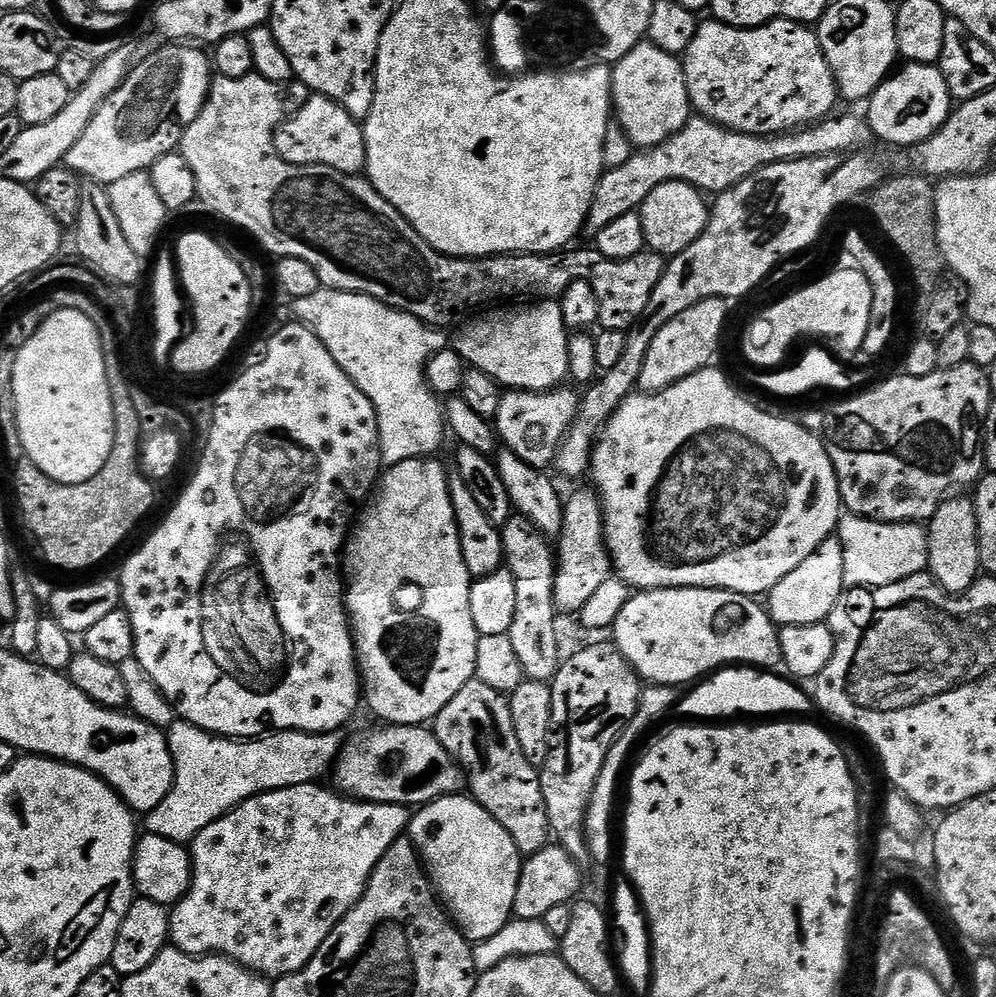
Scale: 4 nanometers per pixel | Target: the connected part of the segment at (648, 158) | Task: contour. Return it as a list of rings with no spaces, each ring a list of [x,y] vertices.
[[[839,116],[822,120],[795,134],[779,136],[743,136],[740,132],[729,132],[712,120],[689,119],[688,125],[666,142],[633,151],[632,157],[622,162],[622,166],[605,171],[596,187],[596,199],[592,201],[583,231],[589,232],[589,237],[596,237],[605,226],[610,226],[610,222],[622,218],[622,214],[637,211],[650,190],[662,186],[662,182],[681,180],[705,194],[719,194],[771,164],[860,150],[867,145],[864,144],[867,140],[873,139],[872,129],[861,117],[859,120],[856,116]]]

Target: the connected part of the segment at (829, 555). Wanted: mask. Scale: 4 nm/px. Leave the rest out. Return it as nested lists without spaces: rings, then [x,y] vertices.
[[[829,538],[806,558],[806,562],[802,562],[802,566],[798,566],[798,570],[790,570],[790,574],[767,593],[766,611],[777,626],[823,624],[845,590],[842,542],[838,538]]]

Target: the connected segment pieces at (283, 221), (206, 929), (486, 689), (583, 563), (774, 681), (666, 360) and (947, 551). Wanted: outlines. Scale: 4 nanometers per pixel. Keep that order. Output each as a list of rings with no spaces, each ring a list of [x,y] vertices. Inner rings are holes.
[[[255,74],[243,76],[242,78],[226,78],[225,76],[217,75],[211,81],[204,103],[200,105],[198,118],[194,118],[190,122],[190,126],[182,134],[178,149],[180,155],[186,158],[190,170],[194,170],[194,182],[196,183],[196,195],[199,203],[204,203],[214,215],[221,216],[224,220],[229,220],[234,227],[241,228],[244,232],[249,232],[266,251],[273,252],[273,257],[289,256],[290,258],[302,258],[302,262],[307,262],[308,265],[314,266],[314,274],[318,274],[323,287],[342,290],[343,292],[361,292],[367,296],[372,296],[375,300],[380,300],[383,304],[388,304],[390,307],[398,309],[399,312],[410,314],[414,318],[421,320],[424,324],[431,324],[433,328],[439,328],[441,330],[448,330],[448,327],[455,320],[461,319],[460,321],[463,321],[469,314],[480,310],[475,310],[475,308],[480,308],[483,304],[492,304],[495,300],[504,300],[500,302],[516,302],[521,298],[527,298],[532,302],[556,300],[562,292],[560,279],[563,278],[564,272],[568,275],[568,278],[585,280],[594,290],[594,294],[598,298],[598,310],[600,311],[599,327],[601,329],[624,332],[631,328],[632,323],[642,314],[642,310],[646,310],[646,302],[650,302],[650,294],[654,294],[654,286],[658,286],[658,282],[664,273],[665,265],[665,261],[651,250],[639,252],[638,254],[634,254],[634,258],[626,258],[625,260],[611,260],[603,256],[601,252],[595,250],[589,250],[589,252],[572,252],[573,250],[568,250],[563,254],[553,255],[551,258],[547,256],[531,256],[525,252],[507,252],[505,256],[482,256],[479,258],[446,256],[444,253],[430,247],[418,234],[418,230],[414,230],[414,226],[410,226],[408,219],[393,204],[386,202],[386,198],[382,198],[382,194],[378,194],[374,190],[374,186],[363,175],[344,174],[337,179],[331,171],[315,168],[314,166],[294,166],[290,162],[286,162],[276,152],[276,129],[278,127],[276,112],[280,112],[284,108],[284,91],[285,89],[281,85],[270,82],[266,78]]]
[[[313,782],[264,792],[261,796],[250,798],[237,808],[230,809],[222,818],[210,822],[206,830],[202,830],[191,840],[192,885],[189,886],[188,893],[171,909],[168,922],[171,943],[179,952],[188,956],[226,956],[249,972],[265,978],[279,978],[289,976],[291,972],[301,972],[311,962],[322,942],[326,942],[326,938],[336,929],[337,922],[360,901],[378,862],[384,857],[386,850],[390,850],[395,840],[405,835],[410,823],[410,812],[405,805],[365,804],[363,800],[353,800],[337,794],[331,787],[328,789],[319,786],[319,783]]]
[[[473,678],[466,682],[466,686],[462,686],[462,690],[458,690],[458,694],[454,694],[454,698],[450,698],[450,702],[446,702],[442,711],[437,713],[434,731],[442,746],[446,746],[448,753],[464,769],[472,799],[480,803],[506,829],[510,838],[514,838],[521,857],[530,857],[538,850],[549,847],[550,829],[546,802],[542,798],[540,772],[537,765],[526,762],[526,754],[522,754],[522,746],[518,746],[518,734],[514,734],[514,718],[510,718],[508,696],[494,690],[479,678]]]
[[[591,487],[576,492],[564,500],[564,517],[562,530],[558,537],[556,558],[556,581],[554,582],[554,598],[556,607],[561,613],[579,613],[586,601],[593,596],[613,575],[612,557],[608,554],[608,545],[604,543],[604,510],[599,496]]]
[[[725,666],[701,679],[678,702],[683,704],[688,716],[732,716],[732,712],[809,712],[814,708],[811,695],[803,692],[799,683],[783,680],[772,670],[755,666]],[[697,687],[697,688],[696,688]],[[800,687],[800,688],[799,688]]]
[[[720,298],[703,300],[694,306],[690,306],[670,322],[666,322],[666,326],[662,326],[662,330],[658,330],[654,342],[650,342],[650,350],[646,350],[646,362],[642,362],[642,374],[638,385],[639,391],[644,394],[661,392],[670,386],[674,386],[674,382],[709,367],[713,363],[712,355],[715,354],[716,347],[720,344],[720,335],[724,332],[724,323],[728,320],[727,307],[729,308],[729,305]]]
[[[952,496],[940,504],[929,520],[927,558],[933,580],[952,595],[960,595],[979,577],[980,544],[977,538],[976,507],[971,497]]]

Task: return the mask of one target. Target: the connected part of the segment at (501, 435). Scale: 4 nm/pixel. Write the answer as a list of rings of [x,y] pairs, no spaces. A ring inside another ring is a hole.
[[[575,387],[549,388],[546,392],[518,392],[508,390],[498,402],[498,414],[494,417],[494,431],[499,443],[507,451],[518,454],[522,462],[541,470],[553,467],[556,453],[565,436],[580,413],[581,397]]]

